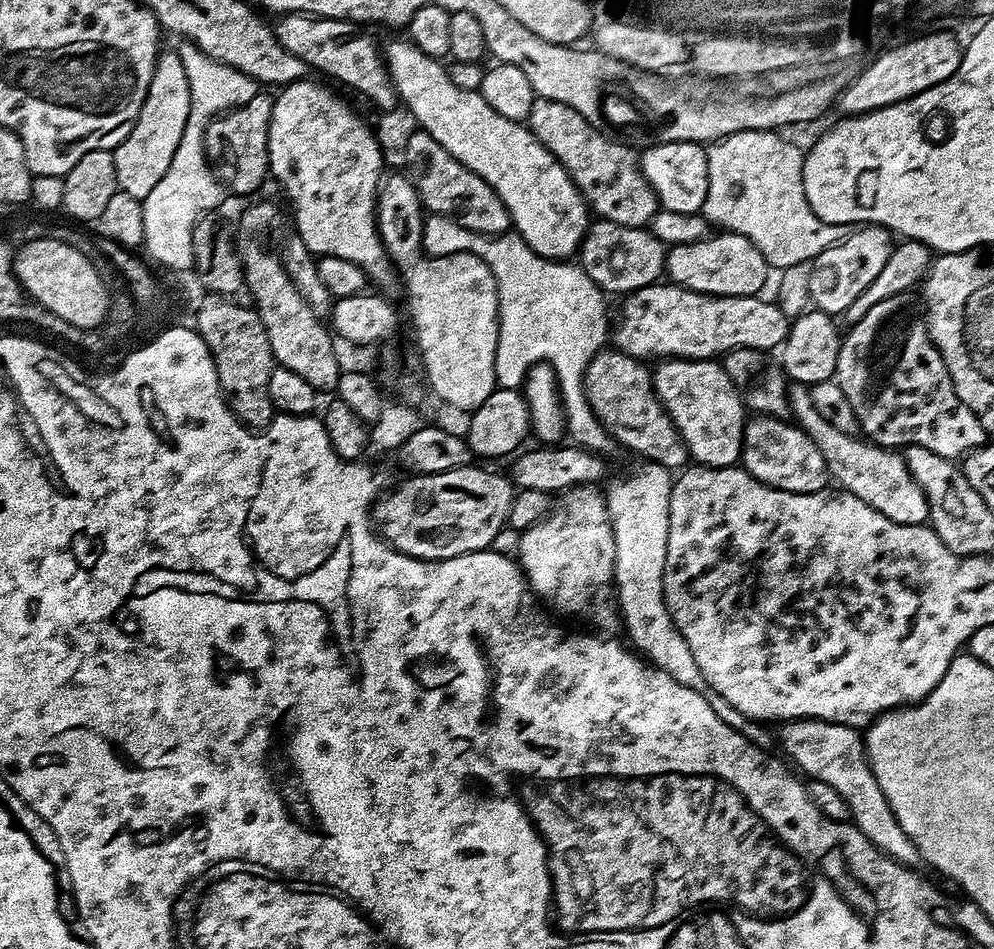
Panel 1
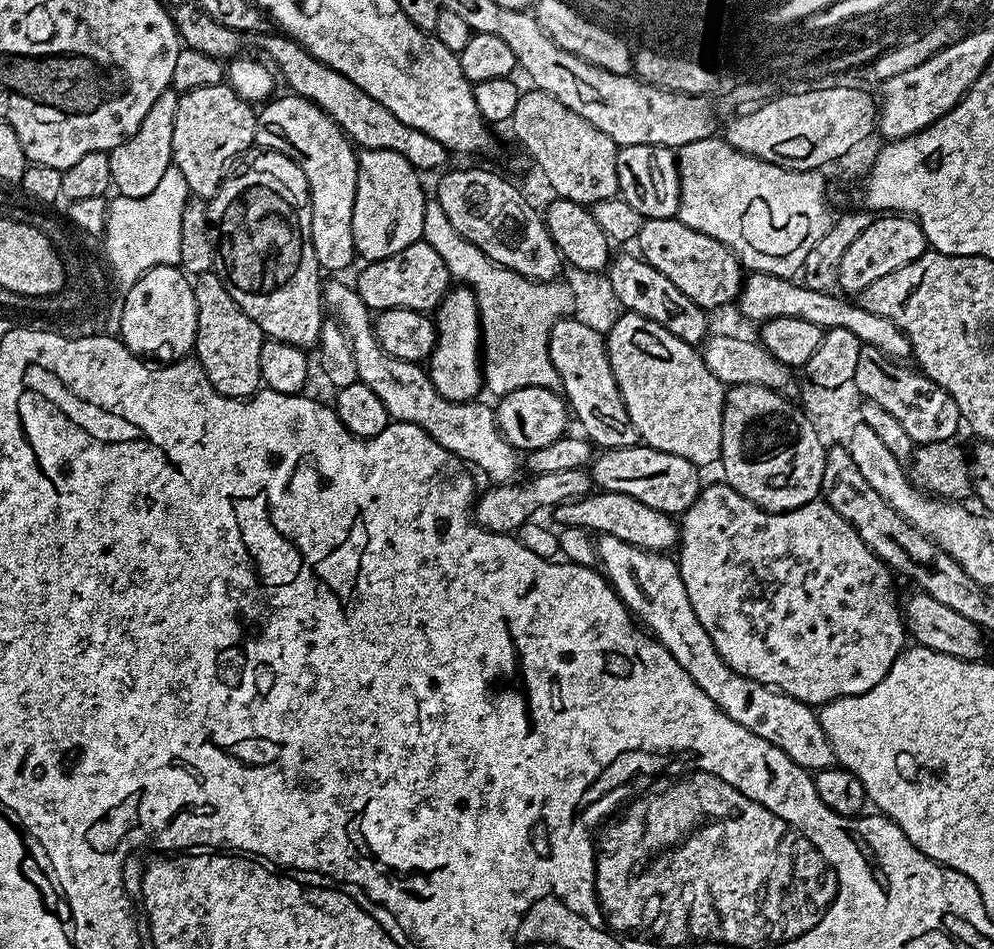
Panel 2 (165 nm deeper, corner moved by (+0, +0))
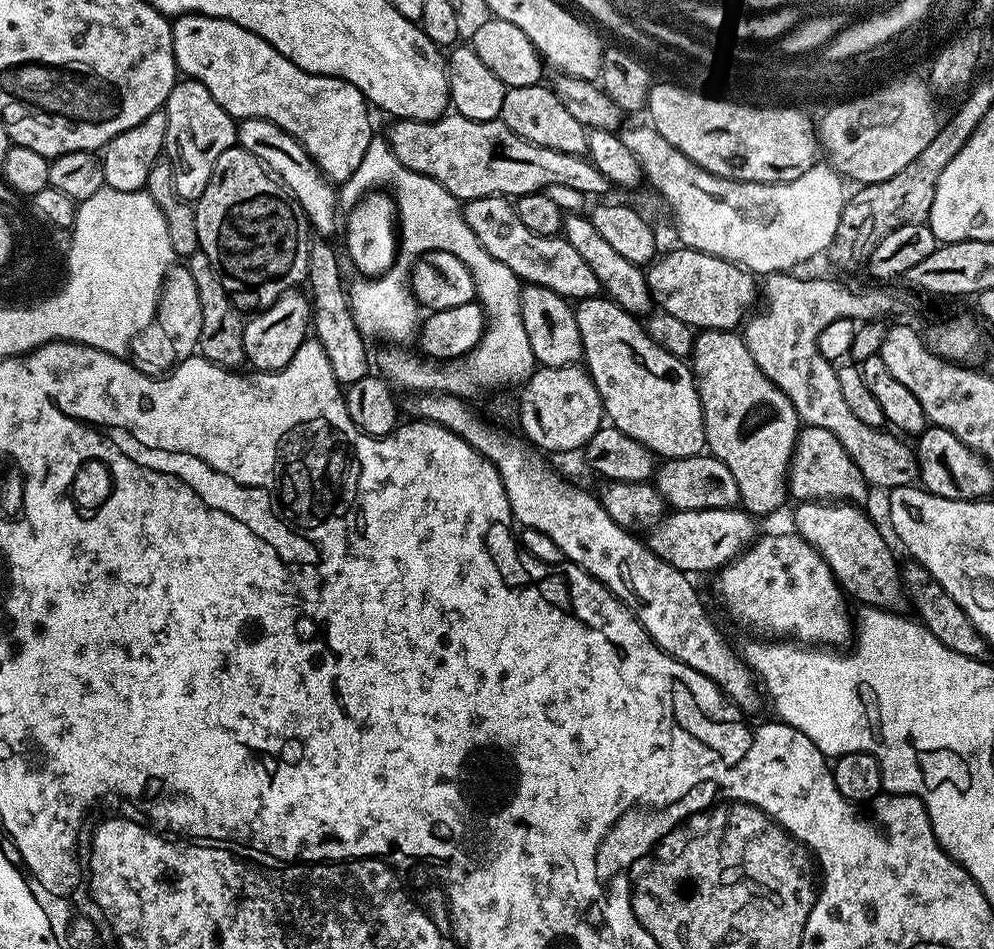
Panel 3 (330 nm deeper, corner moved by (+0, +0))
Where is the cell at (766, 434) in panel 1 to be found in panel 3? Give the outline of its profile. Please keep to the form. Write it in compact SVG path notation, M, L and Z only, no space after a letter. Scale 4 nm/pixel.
M701 331L692 341L690 367L704 407L704 443L734 474L743 510L756 518L778 511L790 496L788 467L802 427L794 402L766 378L739 331Z

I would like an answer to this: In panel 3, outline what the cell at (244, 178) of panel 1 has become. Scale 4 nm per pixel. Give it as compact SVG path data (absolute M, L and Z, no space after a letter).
M181 79L170 90L167 102L162 109L166 114L166 138L163 155L168 157L174 186L183 200L195 202L206 190L212 177L214 162L226 150L237 147L237 121L214 102L214 94L197 80Z

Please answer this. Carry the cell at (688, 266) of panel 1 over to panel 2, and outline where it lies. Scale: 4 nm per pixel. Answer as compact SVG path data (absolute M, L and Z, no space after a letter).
M678 218L645 219L634 241L639 255L658 274L666 274L686 298L690 298L705 310L720 308L737 299L746 279L745 269L740 260L722 242L686 226Z

